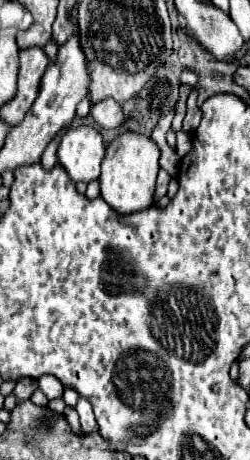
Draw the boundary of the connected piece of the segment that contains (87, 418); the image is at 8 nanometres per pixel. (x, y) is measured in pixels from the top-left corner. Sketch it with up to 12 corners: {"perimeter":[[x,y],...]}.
{"perimeter":[[79,398],[81,430],[85,434],[97,430],[93,408],[87,398]]}

